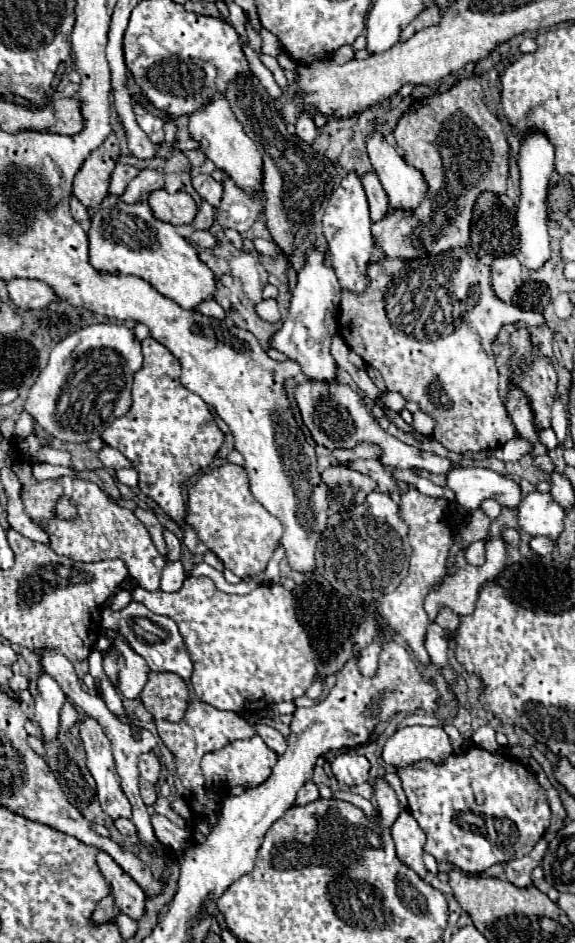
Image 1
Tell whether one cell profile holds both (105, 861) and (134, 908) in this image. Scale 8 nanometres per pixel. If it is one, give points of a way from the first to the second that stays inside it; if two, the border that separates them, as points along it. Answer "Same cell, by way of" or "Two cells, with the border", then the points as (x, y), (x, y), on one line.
Same cell, by way of (127, 888), (139, 898)

